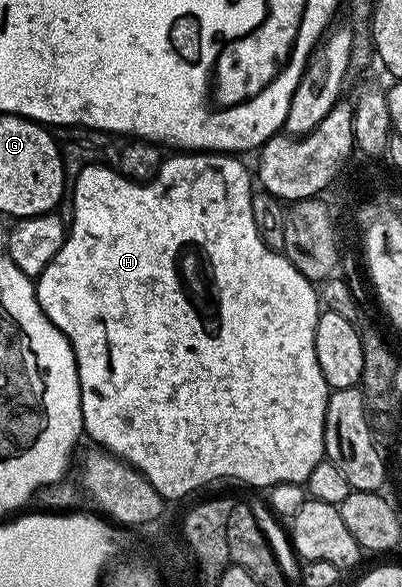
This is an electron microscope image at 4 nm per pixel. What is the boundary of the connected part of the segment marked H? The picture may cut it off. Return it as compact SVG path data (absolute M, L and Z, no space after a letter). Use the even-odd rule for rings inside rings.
M174 153L174 154L171 154L171 155L174 155L174 156L172 156L172 157L171 157L171 159L170 159L170 156L169 156L169 157L166 157L166 158L163 158L163 161L162 161L162 167L161 167L161 168L160 168L160 170L158 170L158 173L157 173L157 175L155 175L155 176L154 176L154 178L153 178L153 179L151 179L151 180L149 180L149 181L147 181L147 182L145 182L145 183L138 183L138 182L137 182L137 181L136 181L136 180L135 180L135 179L126 179L126 178L125 178L125 177L123 177L123 175L121 175L121 173L119 173L119 172L118 172L118 171L117 171L117 169L115 169L115 168L114 168L114 167L113 167L113 166L110 166L110 167L101 167L101 165L102 165L102 163L101 163L101 162L98 162L98 161L97 161L97 162L91 162L91 163L90 163L90 164L89 164L89 165L86 165L86 166L83 166L83 167L82 167L82 168L81 168L81 171L80 171L80 173L79 173L79 175L78 175L78 176L76 176L76 178L75 178L75 179L73 179L73 181L72 181L72 195L73 195L73 191L74 191L74 220L73 220L73 219L72 219L72 218L71 218L71 219L70 219L70 220L69 220L69 223L68 223L68 230L67 230L67 232L66 232L66 240L65 240L65 241L64 241L64 245L63 245L63 246L62 246L62 248L61 248L61 249L60 249L60 253L56 253L56 257L52 257L52 265L48 265L48 269L44 269L44 273L43 273L43 274L42 274L42 275L39 275L39 276L37 276L37 279L36 279L36 290L37 290L37 292L38 292L38 304L40 304L40 305L41 305L41 306L42 306L42 308L43 308L43 309L44 309L44 313L45 313L45 314L46 314L46 316L47 316L47 317L48 317L48 318L50 318L50 320L51 320L51 321L52 321L52 325L56 325L56 329L60 329L60 333L64 333L64 337L65 337L65 338L66 338L66 340L67 340L67 341L69 341L69 343L70 343L70 348L72 348L72 349L73 349L73 351L74 351L74 360L75 360L75 361L76 361L76 369L77 369L77 370L78 370L78 380L79 380L79 381L80 381L80 405L81 405L81 406L82 406L82 426L83 426L83 428L84 428L84 431L85 431L85 434L86 434L86 435L87 435L87 436L88 436L88 439L89 439L89 435L90 435L90 440L89 440L89 442L90 442L90 443L91 443L91 444L94 444L94 445L97 445L97 446L99 446L99 447L101 447L101 448L102 448L102 450L103 450L103 451L109 451L109 452L110 452L110 454L112 454L112 455L116 455L116 456L118 456L118 458L119 458L119 459L121 459L121 460L122 460L122 462L123 462L123 463L129 463L129 464L130 464L130 466L131 466L131 467L135 467L135 469L137 469L137 471L139 471L139 472L140 472L140 474L141 474L141 475L143 475L143 477L144 477L144 478L146 478L146 480L148 480L148 482L150 482L150 483L151 483L151 485L152 485L152 486L153 486L153 487L155 487L155 488L156 488L156 489L157 489L157 491L159 491L159 492L160 492L160 493L161 493L161 495L162 495L162 498L163 498L163 500L166 500L166 501L170 501L170 499L182 499L182 498L184 498L184 497L185 497L185 495L186 495L186 494L188 494L188 493L189 493L189 491L194 491L194 490L196 490L196 489L197 489L197 487L202 487L202 486L204 486L204 485L205 485L205 483L214 483L214 482L216 482L216 481L217 481L217 479L239 479L239 481L240 481L240 482L242 482L242 483L251 483L251 485L252 485L252 486L254 486L254 487L263 487L263 489L269 489L269 488L272 488L272 487L274 487L274 486L276 486L276 484L277 484L277 483L300 483L300 484L305 484L305 482L306 482L306 479L307 479L307 478L308 478L308 477L309 477L309 476L310 476L310 474L311 474L311 473L312 473L312 469L316 469L316 465L317 465L317 464L318 464L318 463L320 463L320 462L323 462L323 459L324 459L324 456L325 456L325 453L326 453L326 446L325 446L325 445L324 445L324 421L325 421L325 420L326 420L326 403L327 403L327 402L328 402L328 400L330 400L330 392L331 392L331 388L329 388L329 387L327 387L327 385L326 385L326 382L325 382L325 381L324 381L324 373L320 373L320 361L316 361L316 345L315 345L315 344L314 344L314 330L315 330L315 329L316 329L316 325L317 325L317 324L318 324L318 317L319 317L319 314L320 314L320 295L319 295L319 292L318 292L318 291L317 291L317 290L316 290L316 287L315 287L315 284L314 284L314 283L313 283L313 282L311 282L311 280L309 280L309 279L305 279L305 278L304 278L304 277L303 277L303 275L302 275L302 274L301 274L301 273L300 273L300 272L298 272L298 271L297 271L297 269L296 269L296 268L295 268L295 267L294 267L294 266L292 266L292 264L291 264L291 263L290 263L290 260L289 260L289 259L287 259L287 258L286 258L286 256L285 256L285 254L282 254L282 253L279 253L279 252L278 252L278 251L277 251L277 250L274 250L274 249L272 249L272 248L270 248L270 247L266 247L266 245L265 245L265 243L264 243L264 241L263 241L263 240L262 240L262 239L261 239L261 235L260 235L260 233L259 233L259 232L258 232L258 229L257 229L257 225L256 225L256 221L254 221L254 220L253 220L253 194L252 194L252 188L251 188L251 189L250 189L250 179L251 179L251 183L252 183L252 171L251 171L251 168L250 168L250 171L249 171L249 169L248 169L248 168L246 168L246 167L245 167L245 165L244 165L244 164L242 164L242 163L241 163L241 161L240 161L240 160L238 160L238 159L241 159L241 158L238 158L238 157L235 157L235 156L234 156L234 155L233 155L233 154L230 154L230 153Z

